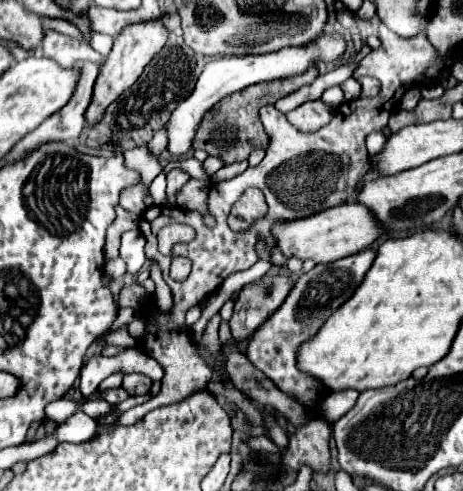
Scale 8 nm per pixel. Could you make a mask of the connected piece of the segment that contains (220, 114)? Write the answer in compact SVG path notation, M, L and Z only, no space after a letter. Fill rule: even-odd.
M310 63L306 73L290 79L290 89L278 89L276 85L280 81L268 81L268 83L250 85L242 91L236 91L236 93L224 97L210 111L210 117L206 117L206 121L202 121L202 125L194 137L194 149L204 149L204 151L208 151L208 155L220 155L220 157L224 157L226 163L246 159L254 147L266 147L266 141L268 141L264 127L260 123L260 117L258 117L258 109L268 103L276 103L280 97L286 97L288 93L292 93L304 85L310 85L316 77L318 77L318 67L316 67L316 63ZM226 133L232 133L232 137L226 137Z

